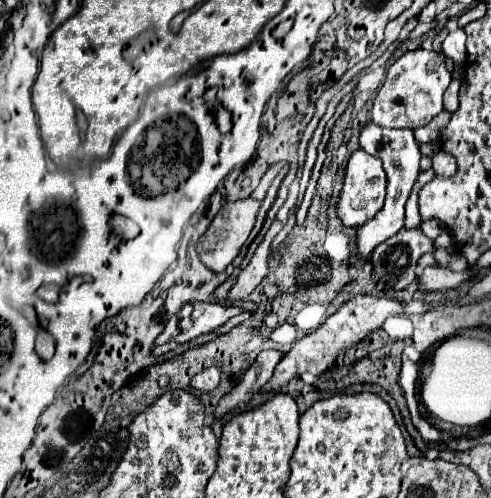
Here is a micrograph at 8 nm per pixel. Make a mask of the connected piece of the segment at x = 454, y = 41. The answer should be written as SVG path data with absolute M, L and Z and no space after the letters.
M454 29L454 31L448 33L448 37L446 37L444 43L442 43L442 53L444 53L444 57L452 59L456 67L462 67L464 61L466 61L464 41L466 41L464 31L462 31L462 29Z

